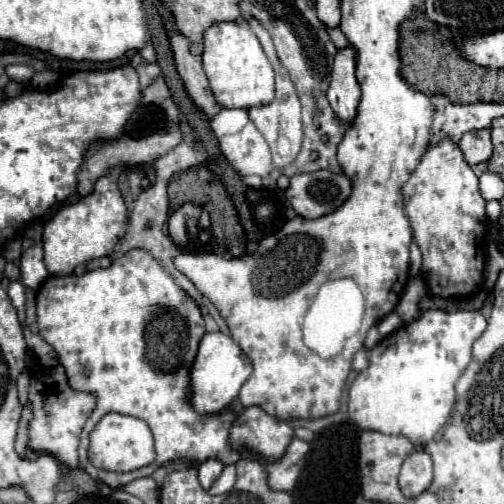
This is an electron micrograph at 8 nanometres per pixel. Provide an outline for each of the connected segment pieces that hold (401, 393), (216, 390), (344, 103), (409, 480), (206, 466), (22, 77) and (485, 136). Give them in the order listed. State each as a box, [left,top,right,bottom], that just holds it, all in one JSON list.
[[349,310,487,442],[189,332,251,414],[327,46,361,122],[399,450,433,498],[197,458,223,488],[5,64,33,84],[459,130,491,166]]

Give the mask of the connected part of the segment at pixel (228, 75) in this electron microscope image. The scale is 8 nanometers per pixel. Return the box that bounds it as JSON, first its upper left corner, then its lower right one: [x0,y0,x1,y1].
[203,14,275,108]

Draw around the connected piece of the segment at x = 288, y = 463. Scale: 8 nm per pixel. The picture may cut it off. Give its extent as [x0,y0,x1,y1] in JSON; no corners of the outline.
[265,438,309,490]

